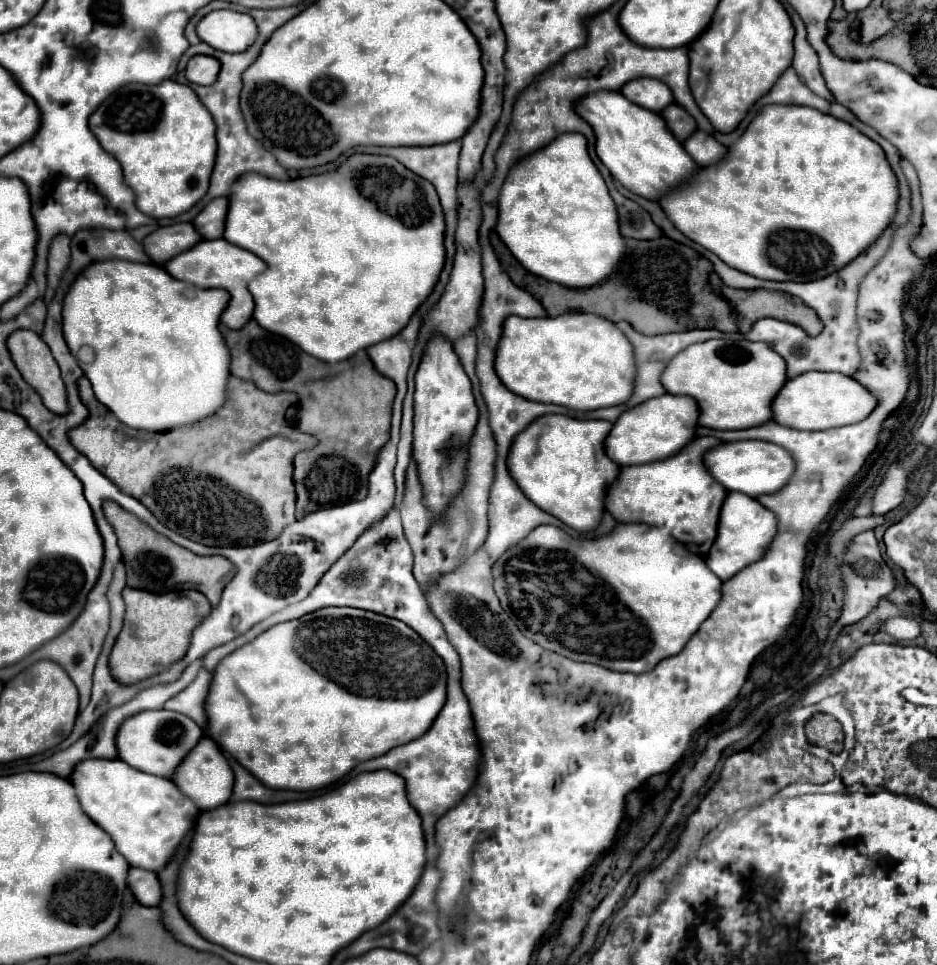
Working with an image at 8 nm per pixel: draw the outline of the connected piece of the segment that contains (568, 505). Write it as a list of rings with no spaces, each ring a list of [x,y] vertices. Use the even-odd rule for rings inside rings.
[[[547,414],[529,424],[513,440],[507,466],[531,502],[559,518],[579,534],[593,532],[605,512],[607,488],[617,480],[621,468],[605,454],[605,438],[613,424],[607,420],[573,420]]]

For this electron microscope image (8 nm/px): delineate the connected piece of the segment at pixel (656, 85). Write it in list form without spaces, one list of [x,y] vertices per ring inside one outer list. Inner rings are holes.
[[[637,78],[633,82],[627,82],[627,86],[621,88],[621,92],[633,104],[657,114],[663,112],[669,104],[673,104],[673,92],[669,90],[669,86],[653,78]]]

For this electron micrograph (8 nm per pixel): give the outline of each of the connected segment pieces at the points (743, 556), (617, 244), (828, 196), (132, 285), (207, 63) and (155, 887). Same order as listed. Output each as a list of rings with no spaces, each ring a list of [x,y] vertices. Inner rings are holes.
[[[729,492],[721,508],[717,540],[709,550],[707,564],[725,582],[733,578],[737,572],[741,572],[745,566],[759,562],[765,556],[765,548],[769,548],[769,542],[773,542],[775,534],[777,534],[777,516],[771,510],[761,506],[755,498],[749,498],[747,494]]]
[[[561,134],[549,146],[519,160],[519,164],[509,170],[499,194],[497,234],[525,270],[549,282],[567,288],[591,288],[613,274],[617,262],[621,262],[621,254],[625,254],[625,238],[619,230],[619,214],[613,198],[589,158],[583,134]]]
[[[765,106],[745,134],[715,166],[701,168],[689,186],[661,200],[667,218],[693,242],[709,248],[727,266],[775,282],[815,282],[835,274],[889,228],[899,202],[899,184],[883,148],[851,124],[807,106]],[[781,238],[781,268],[769,258],[769,240]]]
[[[95,262],[93,266],[87,266],[81,276],[71,284],[69,294],[63,302],[63,334],[65,342],[71,350],[71,354],[77,358],[81,370],[93,384],[93,392],[101,404],[105,404],[123,424],[135,430],[147,430],[147,432],[167,432],[181,426],[191,426],[193,422],[201,422],[201,418],[209,418],[209,414],[215,414],[221,406],[227,402],[227,382],[229,382],[229,366],[231,366],[231,354],[229,348],[219,332],[219,320],[221,310],[229,304],[229,292],[227,290],[201,290],[187,282],[171,278],[161,266],[157,264],[133,264],[133,262]],[[85,348],[93,350],[93,360],[87,360]]]
[[[193,56],[185,68],[185,76],[193,84],[209,86],[209,82],[217,80],[217,70],[221,70],[219,62],[209,56]]]
[[[131,868],[127,884],[143,906],[159,906],[161,904],[163,890],[153,872],[141,870],[141,868]]]

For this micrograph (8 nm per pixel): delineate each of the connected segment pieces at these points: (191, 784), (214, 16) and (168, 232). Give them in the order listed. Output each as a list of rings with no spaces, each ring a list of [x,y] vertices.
[[[201,738],[201,742],[189,752],[189,756],[183,760],[179,766],[175,780],[177,788],[189,796],[201,810],[213,810],[229,802],[231,792],[233,792],[233,770],[219,750],[219,746],[211,738]]]
[[[213,10],[197,24],[197,34],[203,42],[217,50],[241,52],[257,40],[257,24],[249,14]]]
[[[185,222],[185,224],[171,224],[155,230],[143,240],[143,248],[153,262],[165,264],[167,260],[193,248],[201,240],[203,238],[201,234],[197,234],[195,226],[191,222]]]

